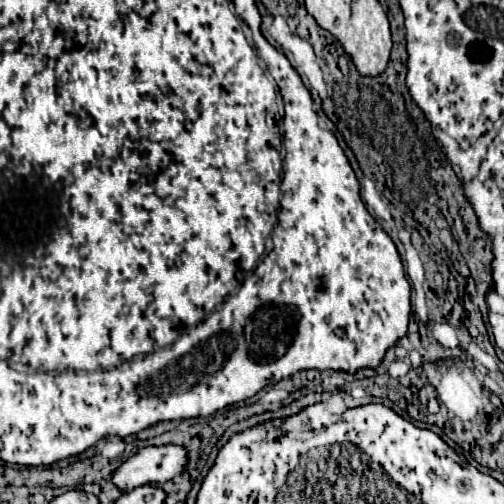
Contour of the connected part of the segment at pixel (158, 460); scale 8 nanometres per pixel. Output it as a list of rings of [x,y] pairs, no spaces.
[[[145,447],[125,459],[109,479],[119,491],[133,491],[141,485],[171,481],[185,471],[185,463],[187,451],[183,447]]]

